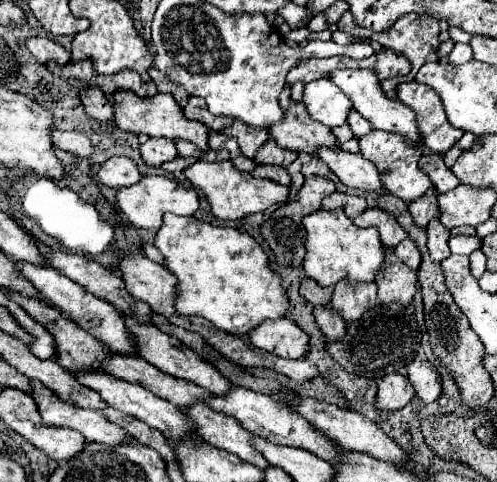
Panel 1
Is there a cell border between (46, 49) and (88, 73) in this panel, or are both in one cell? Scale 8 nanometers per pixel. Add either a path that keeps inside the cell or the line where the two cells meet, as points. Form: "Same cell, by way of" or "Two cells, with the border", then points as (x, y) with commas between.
Two cells, with the border (46, 65), (51, 59), (54, 59), (60, 66), (65, 66), (66, 64), (68, 64), (68, 62), (71, 61)

